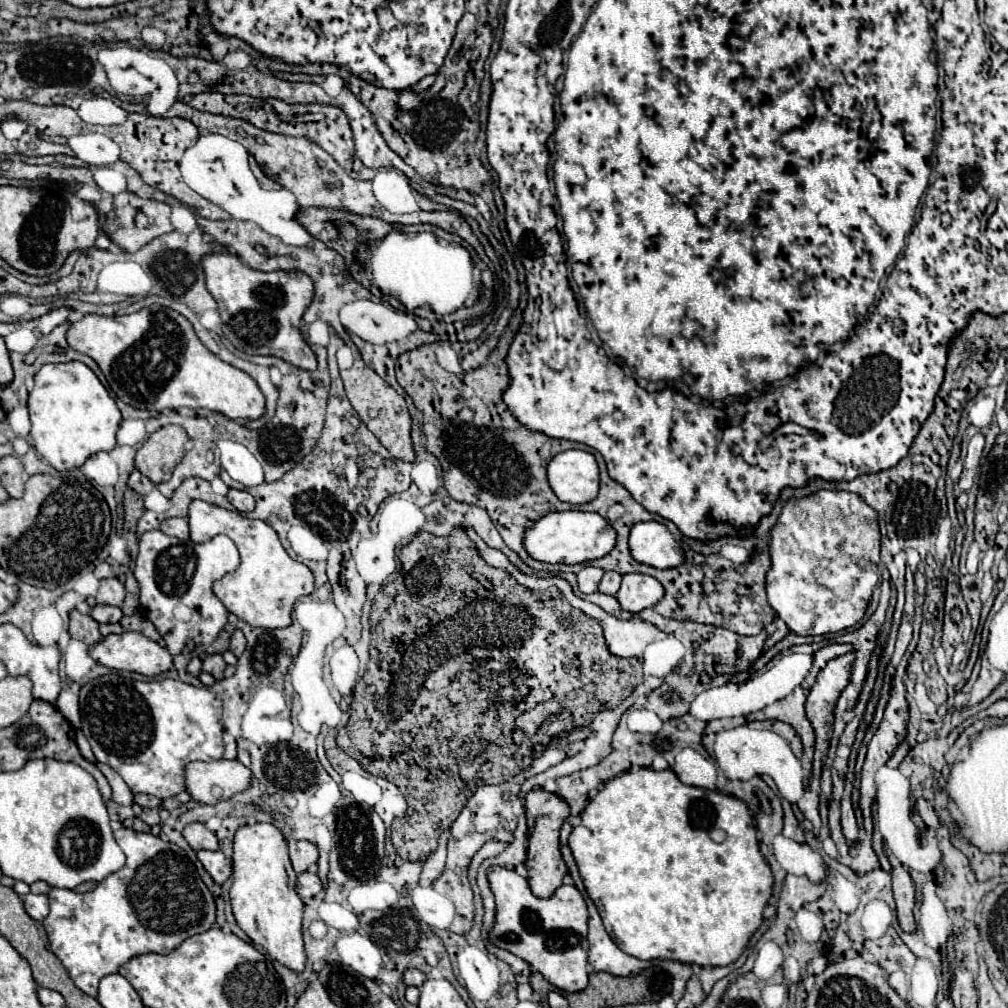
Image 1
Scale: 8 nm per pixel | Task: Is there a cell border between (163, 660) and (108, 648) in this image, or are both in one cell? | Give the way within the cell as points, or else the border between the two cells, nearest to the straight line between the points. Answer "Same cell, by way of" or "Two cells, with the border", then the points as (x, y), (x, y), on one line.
Same cell, by way of (132, 661)

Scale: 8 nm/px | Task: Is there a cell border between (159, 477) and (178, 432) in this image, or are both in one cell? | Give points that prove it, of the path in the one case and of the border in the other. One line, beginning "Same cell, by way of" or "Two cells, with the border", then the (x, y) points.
Same cell, by way of (156, 472)

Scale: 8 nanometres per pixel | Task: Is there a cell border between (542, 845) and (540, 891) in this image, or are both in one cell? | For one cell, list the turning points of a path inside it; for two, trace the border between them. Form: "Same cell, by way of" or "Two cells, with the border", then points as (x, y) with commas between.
Same cell, by way of (551, 867)

